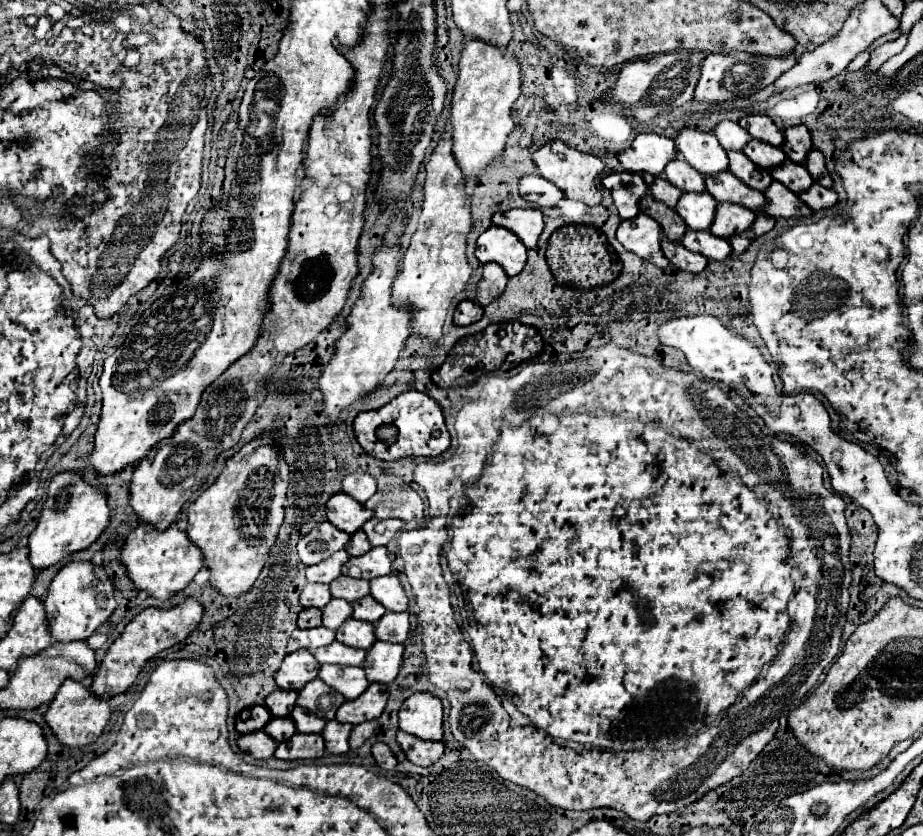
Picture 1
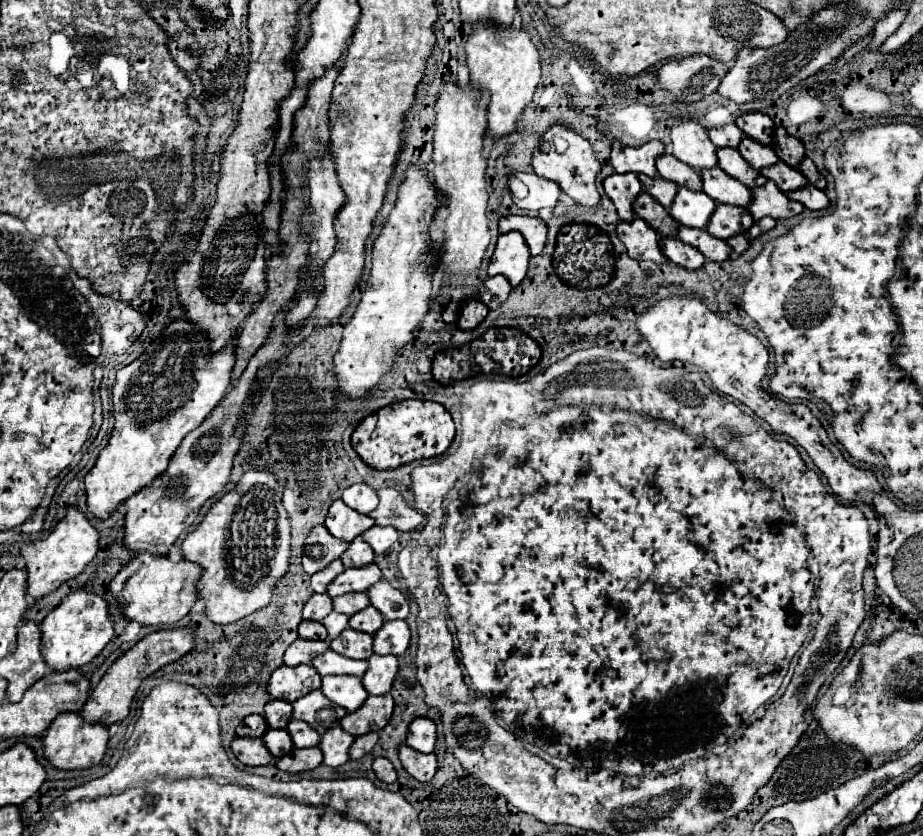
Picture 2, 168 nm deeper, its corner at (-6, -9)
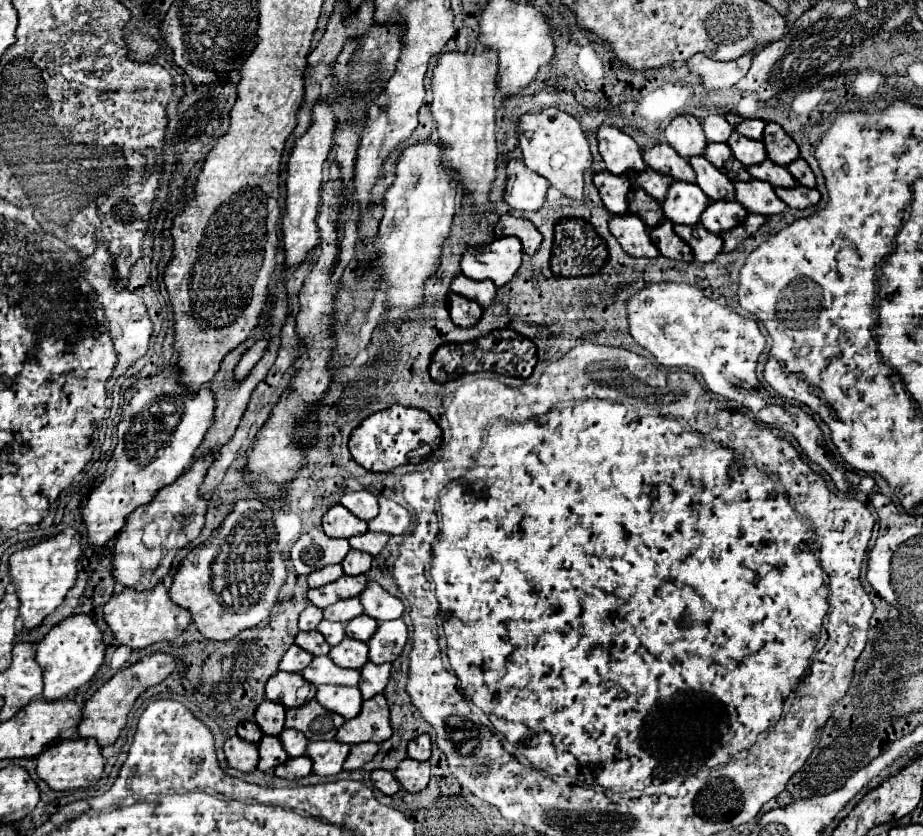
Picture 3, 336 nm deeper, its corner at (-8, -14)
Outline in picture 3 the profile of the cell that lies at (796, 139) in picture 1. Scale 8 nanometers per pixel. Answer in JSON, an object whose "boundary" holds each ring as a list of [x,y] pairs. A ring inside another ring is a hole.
{"boundary":[[[766,123],[764,133],[762,133],[762,143],[766,147],[768,159],[778,165],[788,165],[792,163],[792,159],[800,155],[798,145],[778,123]]]}

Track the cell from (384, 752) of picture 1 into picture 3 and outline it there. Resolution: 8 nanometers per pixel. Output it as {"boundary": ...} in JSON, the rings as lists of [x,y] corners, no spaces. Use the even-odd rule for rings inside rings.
{"boundary":[[[378,769],[378,771],[372,771],[372,783],[376,789],[380,789],[384,795],[394,795],[400,785],[396,783],[394,775],[390,771],[384,771],[384,769]]]}

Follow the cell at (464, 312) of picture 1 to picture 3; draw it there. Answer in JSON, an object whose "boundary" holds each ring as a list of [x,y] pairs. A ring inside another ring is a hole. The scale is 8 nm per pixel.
{"boundary":[[[456,293],[448,295],[448,311],[450,311],[452,321],[458,327],[470,327],[470,325],[478,323],[478,319],[482,317],[480,305],[472,303],[470,299],[466,299],[462,295],[456,295]]]}

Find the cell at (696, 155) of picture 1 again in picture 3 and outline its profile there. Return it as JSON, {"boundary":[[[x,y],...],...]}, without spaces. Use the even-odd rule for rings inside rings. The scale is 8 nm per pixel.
{"boundary":[[[678,115],[670,121],[670,125],[664,129],[664,137],[670,147],[684,159],[690,159],[692,155],[702,155],[706,147],[706,137],[700,127],[700,121],[692,115]]]}

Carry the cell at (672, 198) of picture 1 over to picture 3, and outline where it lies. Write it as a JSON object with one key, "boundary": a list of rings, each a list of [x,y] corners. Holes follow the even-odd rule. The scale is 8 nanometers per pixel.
{"boundary":[[[644,169],[636,175],[636,183],[648,191],[648,195],[652,195],[658,203],[664,201],[664,195],[668,191],[668,187],[672,185],[672,177],[670,175],[664,175],[664,173],[658,173],[658,171],[652,171],[652,169]]]}

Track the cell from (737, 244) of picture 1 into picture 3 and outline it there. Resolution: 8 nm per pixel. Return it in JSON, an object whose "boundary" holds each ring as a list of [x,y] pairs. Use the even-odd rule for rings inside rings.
{"boundary":[[[738,225],[738,227],[734,227],[732,231],[726,231],[726,233],[720,235],[720,237],[722,237],[722,241],[724,241],[722,251],[724,251],[724,253],[730,253],[730,251],[734,251],[734,249],[748,237],[748,233],[746,233],[746,229],[744,229],[742,225]]]}

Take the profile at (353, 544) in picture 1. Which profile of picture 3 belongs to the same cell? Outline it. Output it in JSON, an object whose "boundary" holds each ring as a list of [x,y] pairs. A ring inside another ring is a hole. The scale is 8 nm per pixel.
{"boundary":[[[352,549],[352,551],[344,557],[344,561],[342,561],[344,573],[346,573],[346,575],[352,575],[352,577],[368,573],[370,565],[372,565],[372,555],[368,555],[368,553],[364,553],[364,551],[356,551],[356,549]]]}

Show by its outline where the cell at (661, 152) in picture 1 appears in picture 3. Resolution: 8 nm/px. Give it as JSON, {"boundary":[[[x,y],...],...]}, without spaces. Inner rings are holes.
{"boundary":[[[604,125],[598,129],[598,151],[606,163],[606,169],[614,175],[624,175],[628,169],[644,171],[646,167],[642,149],[618,127]]]}

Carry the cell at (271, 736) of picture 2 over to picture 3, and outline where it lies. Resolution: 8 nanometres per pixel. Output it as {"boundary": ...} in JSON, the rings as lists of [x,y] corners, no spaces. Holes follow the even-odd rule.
{"boundary":[[[272,735],[262,737],[262,741],[258,743],[258,753],[260,753],[260,761],[258,761],[256,769],[260,769],[260,771],[272,771],[274,767],[278,767],[280,763],[284,763],[288,759],[284,747],[280,745],[280,739],[272,737]]]}

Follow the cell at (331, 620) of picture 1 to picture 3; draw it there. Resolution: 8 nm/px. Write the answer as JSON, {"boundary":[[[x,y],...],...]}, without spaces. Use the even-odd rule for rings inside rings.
{"boundary":[[[322,621],[318,631],[324,635],[324,639],[328,641],[330,647],[338,645],[344,637],[346,637],[346,631],[344,631],[344,625],[342,623],[332,623],[332,621]]]}

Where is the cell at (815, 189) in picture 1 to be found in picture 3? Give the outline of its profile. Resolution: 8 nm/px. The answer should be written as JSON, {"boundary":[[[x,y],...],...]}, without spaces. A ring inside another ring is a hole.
{"boundary":[[[796,185],[792,189],[786,189],[786,187],[776,187],[776,195],[788,205],[788,207],[798,207],[798,209],[804,209],[804,207],[812,207],[820,201],[820,193],[818,189],[808,189],[808,187],[802,187],[802,185]]]}

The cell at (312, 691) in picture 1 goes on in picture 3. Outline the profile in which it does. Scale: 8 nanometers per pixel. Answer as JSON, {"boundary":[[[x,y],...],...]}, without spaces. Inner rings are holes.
{"boundary":[[[310,699],[302,707],[286,709],[286,727],[302,731],[308,741],[330,741],[342,727],[344,717],[334,715],[320,703]]]}

